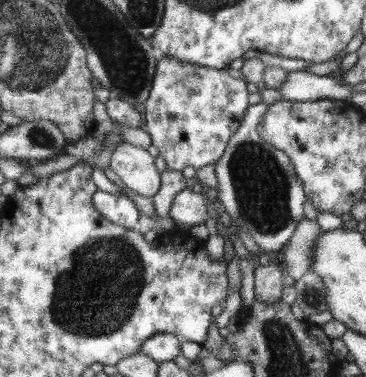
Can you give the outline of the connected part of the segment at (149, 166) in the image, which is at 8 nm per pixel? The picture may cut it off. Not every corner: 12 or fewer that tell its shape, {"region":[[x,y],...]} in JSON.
{"region":[[121,141],[109,168],[127,189],[155,196],[159,173],[140,146]]}

